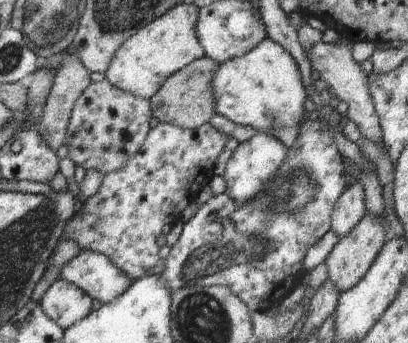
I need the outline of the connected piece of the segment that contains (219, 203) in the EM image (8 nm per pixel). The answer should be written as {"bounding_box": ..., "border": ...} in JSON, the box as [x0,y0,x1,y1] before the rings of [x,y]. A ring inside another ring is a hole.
{"bounding_box":[159,117,350,312],"border":[[[311,117],[298,128],[298,140],[288,149],[286,162],[278,166],[278,172],[268,180],[260,194],[256,194],[256,200],[240,206],[226,193],[214,195],[184,223],[182,234],[159,274],[172,294],[191,285],[220,286],[228,288],[250,311],[263,312],[278,306],[301,284],[307,273],[303,266],[304,256],[330,231],[332,210],[350,178],[345,174],[343,157],[334,146],[332,128],[326,121]]]}

